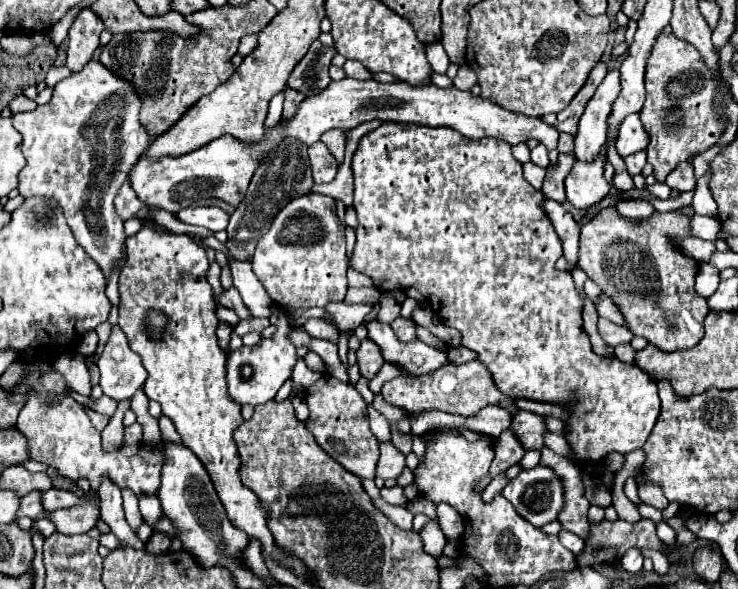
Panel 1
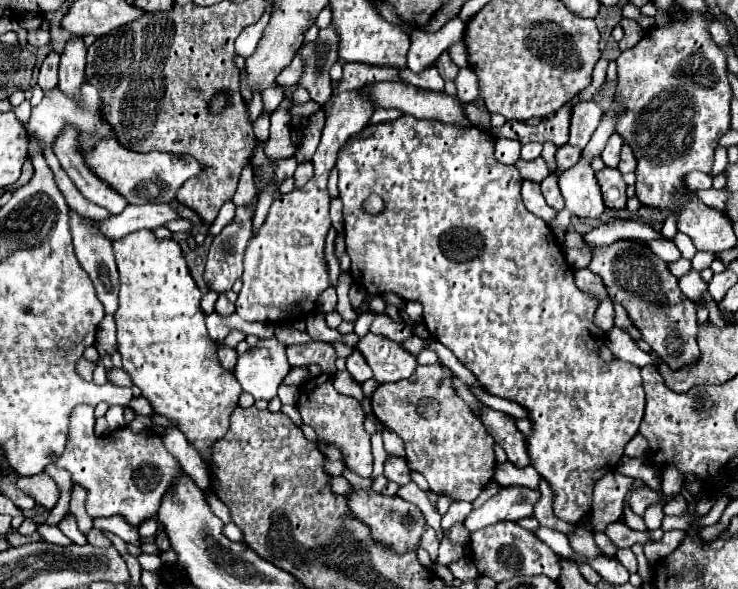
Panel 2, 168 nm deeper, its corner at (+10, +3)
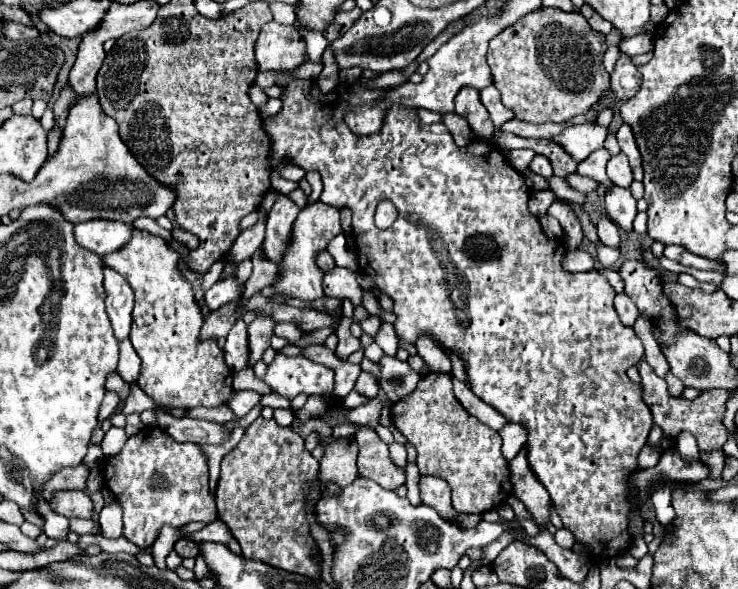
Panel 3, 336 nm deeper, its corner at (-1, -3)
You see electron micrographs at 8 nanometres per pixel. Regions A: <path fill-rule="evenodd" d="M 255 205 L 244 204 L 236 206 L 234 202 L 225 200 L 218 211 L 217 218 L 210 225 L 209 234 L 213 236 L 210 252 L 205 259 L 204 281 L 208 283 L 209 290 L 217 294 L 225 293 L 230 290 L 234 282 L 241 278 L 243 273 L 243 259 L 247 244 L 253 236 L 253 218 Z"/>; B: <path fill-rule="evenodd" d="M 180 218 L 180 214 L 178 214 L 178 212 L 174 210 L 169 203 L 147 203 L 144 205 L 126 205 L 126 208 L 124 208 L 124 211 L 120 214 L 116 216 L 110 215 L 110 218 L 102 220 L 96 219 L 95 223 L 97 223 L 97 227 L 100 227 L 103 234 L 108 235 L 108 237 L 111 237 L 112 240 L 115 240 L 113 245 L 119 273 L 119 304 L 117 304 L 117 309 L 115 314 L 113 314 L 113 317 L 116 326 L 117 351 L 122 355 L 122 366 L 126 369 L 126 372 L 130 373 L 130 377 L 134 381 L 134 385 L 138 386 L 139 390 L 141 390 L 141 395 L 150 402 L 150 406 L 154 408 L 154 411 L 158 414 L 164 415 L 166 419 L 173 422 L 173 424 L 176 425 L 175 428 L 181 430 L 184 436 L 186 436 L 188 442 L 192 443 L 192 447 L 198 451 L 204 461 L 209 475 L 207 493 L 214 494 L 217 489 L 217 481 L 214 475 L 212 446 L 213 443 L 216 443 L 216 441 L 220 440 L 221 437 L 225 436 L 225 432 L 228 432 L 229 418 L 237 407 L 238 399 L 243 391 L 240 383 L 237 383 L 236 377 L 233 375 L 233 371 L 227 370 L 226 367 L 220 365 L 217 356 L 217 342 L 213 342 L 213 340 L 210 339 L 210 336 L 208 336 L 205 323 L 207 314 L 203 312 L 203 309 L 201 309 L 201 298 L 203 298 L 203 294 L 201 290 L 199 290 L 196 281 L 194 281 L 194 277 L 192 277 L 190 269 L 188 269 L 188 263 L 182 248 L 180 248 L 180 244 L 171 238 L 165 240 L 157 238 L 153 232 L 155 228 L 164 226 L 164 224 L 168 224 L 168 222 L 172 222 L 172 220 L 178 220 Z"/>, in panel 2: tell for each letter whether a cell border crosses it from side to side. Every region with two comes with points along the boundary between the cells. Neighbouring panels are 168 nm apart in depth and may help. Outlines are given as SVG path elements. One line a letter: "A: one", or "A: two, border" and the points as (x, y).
A: two, border (236, 206), (232, 217), (213, 237)
B: two, border (152, 230), (136, 229), (115, 240)

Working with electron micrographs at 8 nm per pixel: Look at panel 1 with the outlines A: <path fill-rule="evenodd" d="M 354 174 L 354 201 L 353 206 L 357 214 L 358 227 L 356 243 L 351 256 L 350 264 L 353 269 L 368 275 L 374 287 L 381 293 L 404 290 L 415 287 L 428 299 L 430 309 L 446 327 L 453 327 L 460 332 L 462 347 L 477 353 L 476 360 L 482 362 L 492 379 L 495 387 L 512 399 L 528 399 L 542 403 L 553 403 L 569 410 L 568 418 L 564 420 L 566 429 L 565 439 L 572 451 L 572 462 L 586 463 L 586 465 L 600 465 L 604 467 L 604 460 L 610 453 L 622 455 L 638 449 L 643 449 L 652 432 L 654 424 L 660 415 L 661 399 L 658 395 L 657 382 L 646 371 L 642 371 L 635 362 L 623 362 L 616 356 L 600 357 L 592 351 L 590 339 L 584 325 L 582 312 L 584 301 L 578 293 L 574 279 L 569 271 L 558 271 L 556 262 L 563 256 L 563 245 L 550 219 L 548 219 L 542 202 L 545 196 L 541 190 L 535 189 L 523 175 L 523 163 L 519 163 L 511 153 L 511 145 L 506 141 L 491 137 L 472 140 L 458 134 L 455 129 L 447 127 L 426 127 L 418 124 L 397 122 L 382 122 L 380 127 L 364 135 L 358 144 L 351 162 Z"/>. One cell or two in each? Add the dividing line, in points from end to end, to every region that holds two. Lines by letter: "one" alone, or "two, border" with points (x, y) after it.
A: one

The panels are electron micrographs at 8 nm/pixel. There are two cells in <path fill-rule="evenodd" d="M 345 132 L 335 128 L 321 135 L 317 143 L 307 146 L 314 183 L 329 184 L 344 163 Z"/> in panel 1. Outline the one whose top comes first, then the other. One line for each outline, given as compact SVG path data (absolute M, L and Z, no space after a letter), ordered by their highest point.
M335 128L328 132L324 132L321 135L320 141L328 147L332 156L336 158L336 162L338 162L338 166L342 166L344 163L344 146L346 141L345 132Z
M318 140L317 143L307 146L307 155L315 184L329 184L335 179L339 169L338 162L322 141Z

